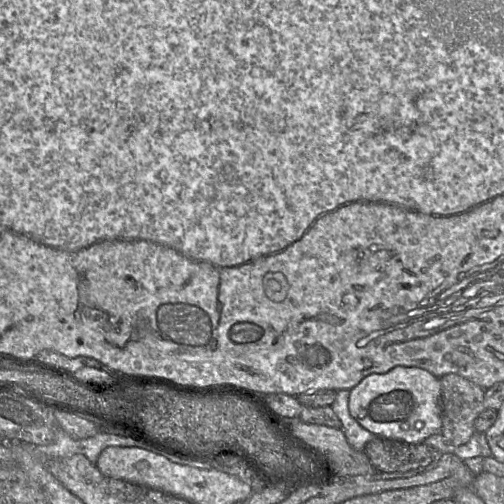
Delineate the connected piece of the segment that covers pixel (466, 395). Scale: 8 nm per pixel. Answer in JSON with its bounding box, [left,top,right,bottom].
[423,374,484,454]

